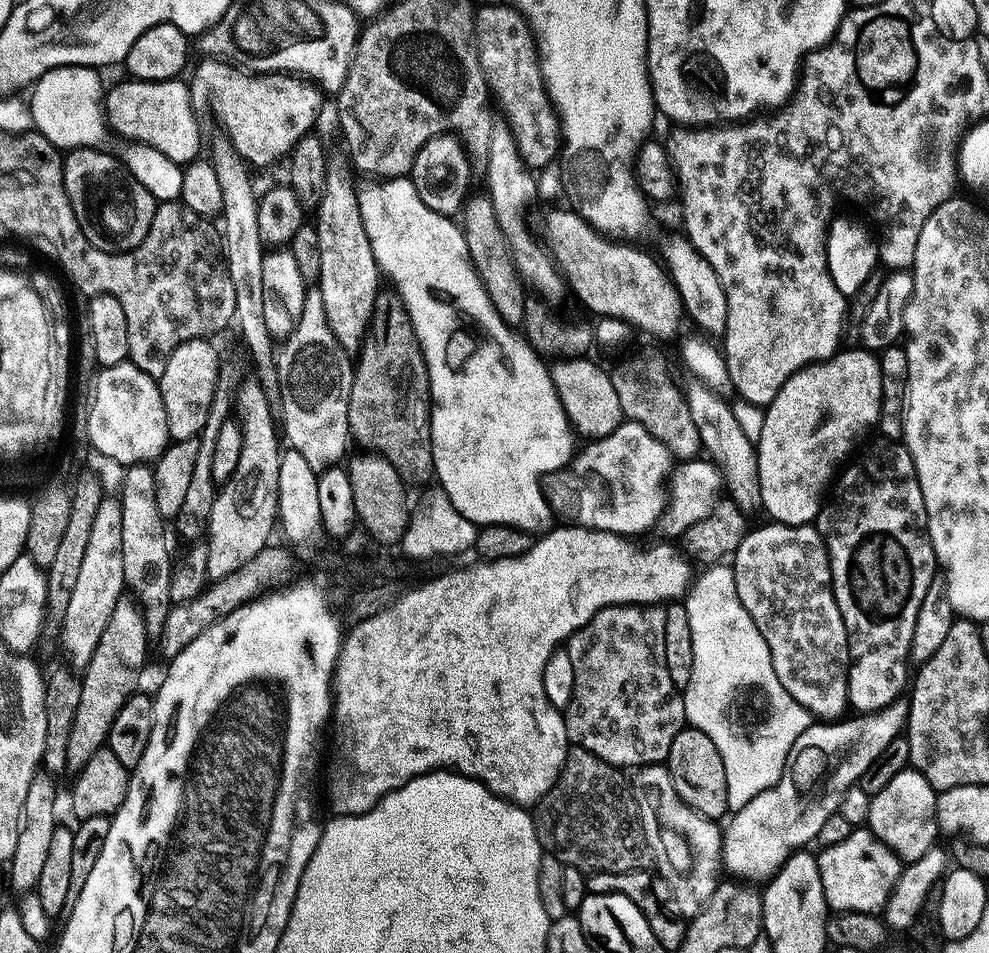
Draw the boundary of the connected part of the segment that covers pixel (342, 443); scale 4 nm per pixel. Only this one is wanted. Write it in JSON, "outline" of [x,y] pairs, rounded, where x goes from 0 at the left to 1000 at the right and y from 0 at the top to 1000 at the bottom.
{"outline":[[[315,300],[308,305],[305,327],[299,333],[299,340],[292,353],[286,354],[284,363],[278,370],[281,404],[284,410],[284,426],[281,433],[285,446],[285,458],[290,469],[296,474],[305,476],[317,493],[327,493],[343,488],[353,473],[354,454],[352,452],[352,423],[354,405],[358,389],[357,375],[342,359],[336,349],[330,332],[330,321],[326,321],[326,308],[323,301]]]}

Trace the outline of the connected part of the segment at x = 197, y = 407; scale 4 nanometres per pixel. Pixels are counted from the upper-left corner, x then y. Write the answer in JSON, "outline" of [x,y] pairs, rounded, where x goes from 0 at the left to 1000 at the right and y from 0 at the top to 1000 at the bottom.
{"outline":[[[209,356],[184,359],[184,363],[180,363],[176,371],[172,371],[168,388],[164,388],[160,402],[164,426],[168,432],[170,456],[174,462],[201,459],[205,448],[208,447],[223,379],[223,371],[218,370],[217,363]]]}

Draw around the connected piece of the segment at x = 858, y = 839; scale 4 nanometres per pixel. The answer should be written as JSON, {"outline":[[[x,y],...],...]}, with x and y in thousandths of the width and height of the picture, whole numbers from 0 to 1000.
{"outline":[[[862,868],[861,874],[851,884],[847,884],[849,902],[837,911],[837,898],[833,899],[833,919],[831,934],[835,932],[857,932],[857,940],[853,944],[861,944],[861,957],[889,958],[896,951],[904,930],[912,914],[912,903],[904,892],[897,890],[894,885],[877,868]]]}

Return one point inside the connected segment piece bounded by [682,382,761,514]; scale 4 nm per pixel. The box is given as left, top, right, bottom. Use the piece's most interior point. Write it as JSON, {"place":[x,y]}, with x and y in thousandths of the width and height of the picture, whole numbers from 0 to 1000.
{"place":[727,455]}

